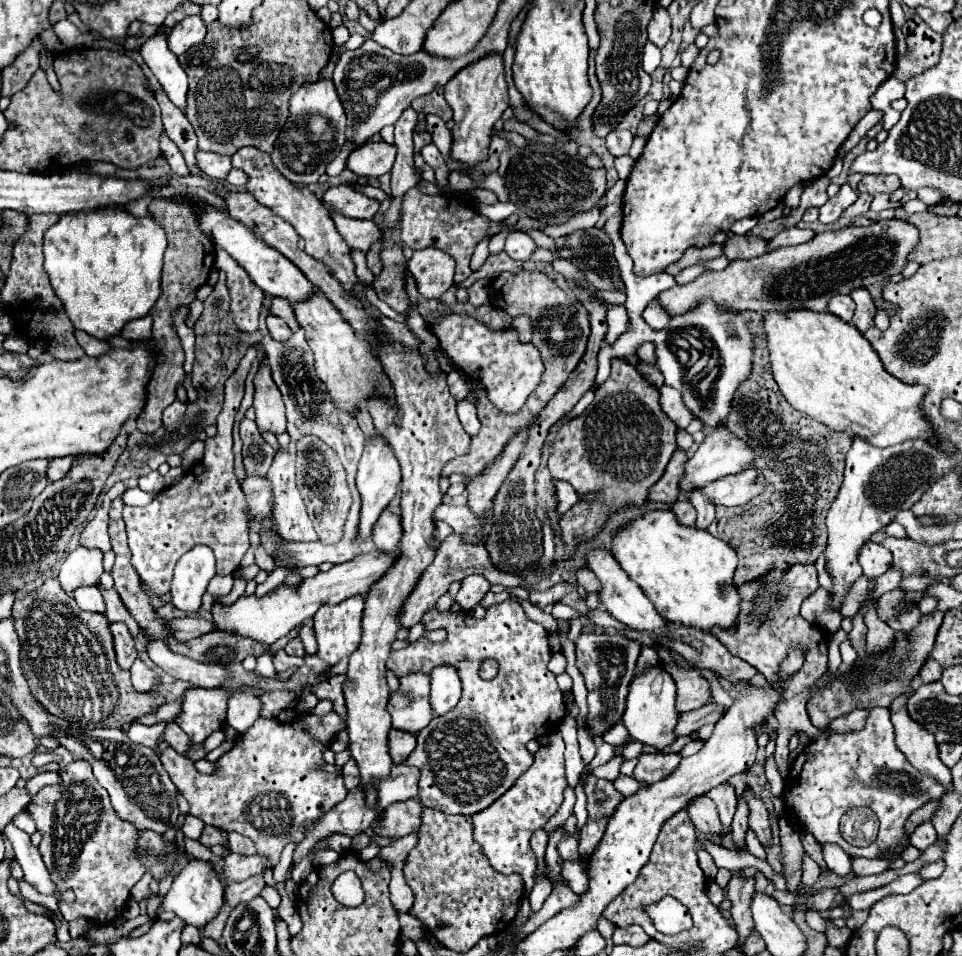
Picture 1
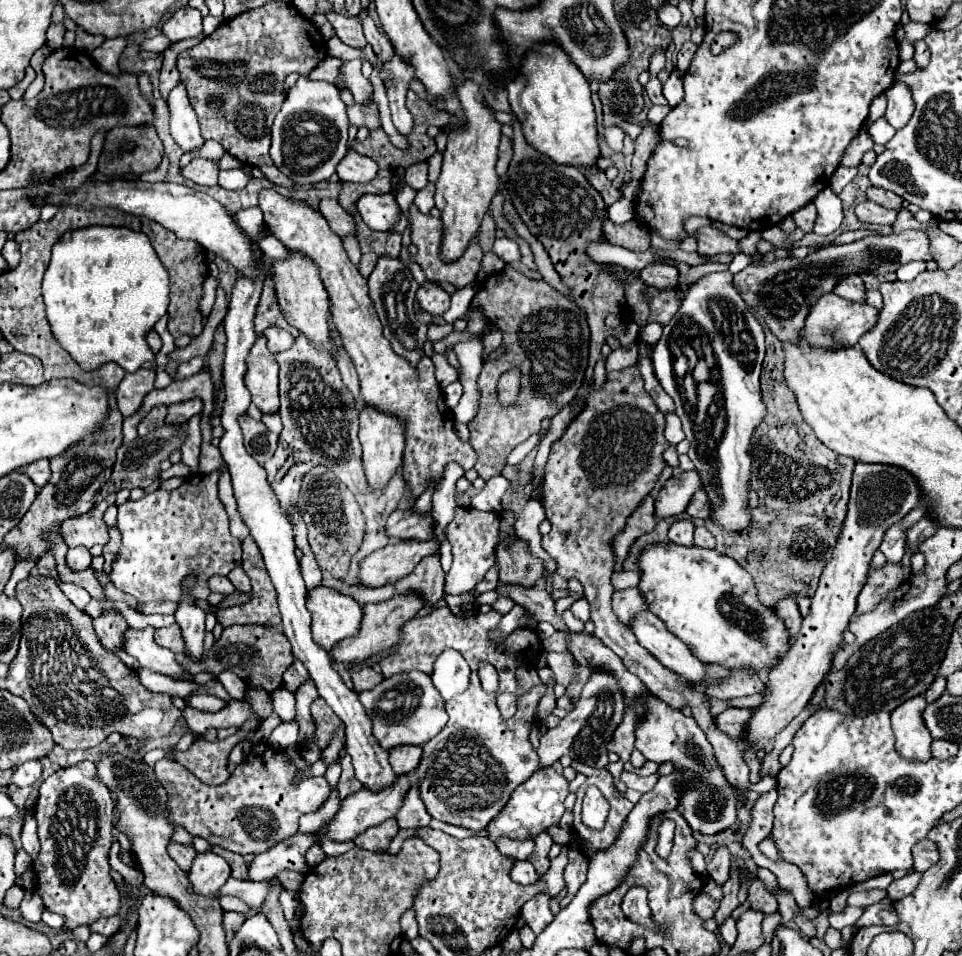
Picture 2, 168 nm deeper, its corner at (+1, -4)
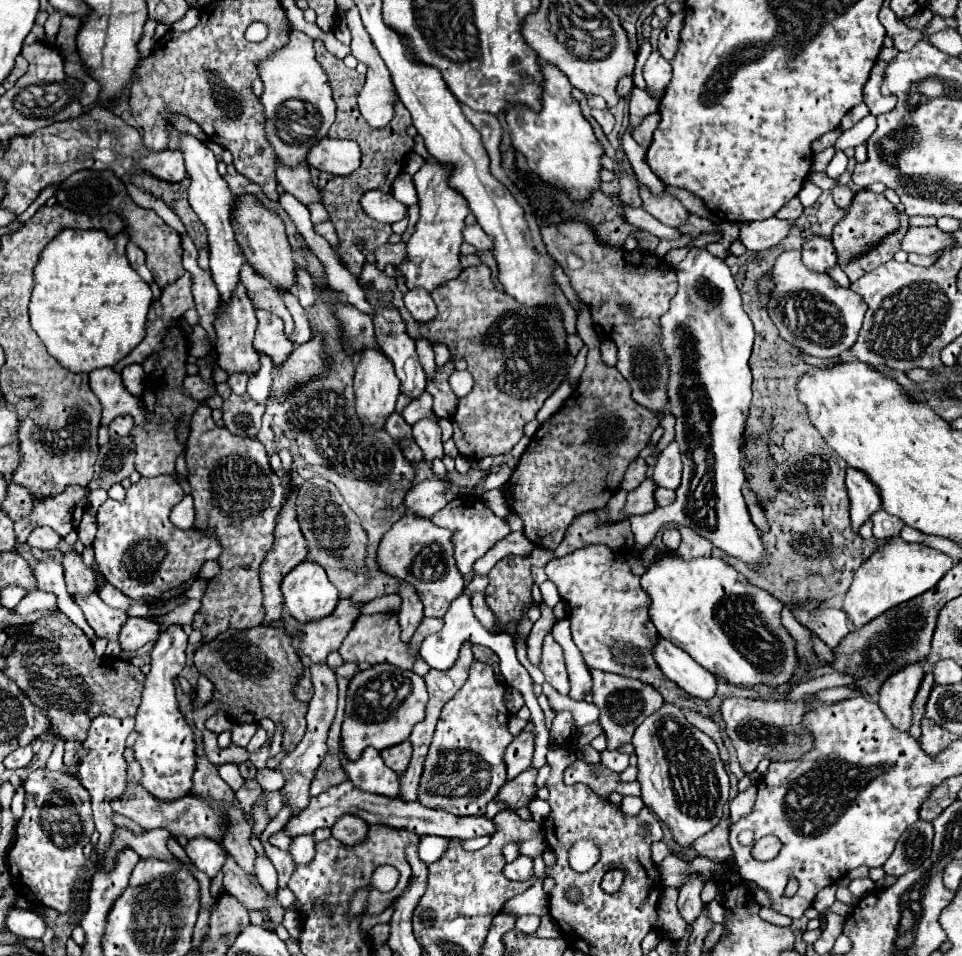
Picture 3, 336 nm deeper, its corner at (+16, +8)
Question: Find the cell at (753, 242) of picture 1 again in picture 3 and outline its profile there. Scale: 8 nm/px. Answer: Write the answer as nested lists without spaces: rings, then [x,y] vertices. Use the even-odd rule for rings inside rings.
[[[640,184],[640,198],[642,198],[642,208],[646,212],[650,212],[656,220],[660,220],[662,224],[680,228],[690,216],[688,210],[672,194],[664,194],[662,198],[654,198],[648,192],[648,188]]]

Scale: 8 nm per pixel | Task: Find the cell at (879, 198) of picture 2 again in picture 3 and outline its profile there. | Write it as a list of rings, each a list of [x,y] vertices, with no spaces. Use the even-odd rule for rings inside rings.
[[[864,188],[864,190],[860,190],[856,194],[854,206],[848,208],[846,216],[836,224],[836,230],[832,234],[836,254],[838,254],[838,258],[842,262],[848,262],[852,256],[858,256],[870,244],[876,244],[880,238],[894,232],[896,228],[898,228],[898,212],[896,212],[896,208],[884,198],[884,194],[876,194],[876,192],[870,192],[870,190]]]

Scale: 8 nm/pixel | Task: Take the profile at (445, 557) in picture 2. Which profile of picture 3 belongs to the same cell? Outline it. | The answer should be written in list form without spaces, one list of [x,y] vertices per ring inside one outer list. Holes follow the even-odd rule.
[[[438,478],[424,480],[408,490],[408,496],[404,496],[404,506],[408,512],[420,516],[420,518],[430,518],[436,514],[444,504],[454,500],[460,494],[460,486],[452,486],[446,492],[446,484],[440,482]]]

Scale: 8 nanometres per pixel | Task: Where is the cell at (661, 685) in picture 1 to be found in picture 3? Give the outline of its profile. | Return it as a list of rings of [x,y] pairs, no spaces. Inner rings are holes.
[[[664,704],[656,714],[644,718],[634,732],[632,746],[638,756],[642,800],[668,824],[678,846],[692,844],[722,820],[722,810],[730,792],[724,762],[720,760],[714,740],[692,726],[676,706]]]

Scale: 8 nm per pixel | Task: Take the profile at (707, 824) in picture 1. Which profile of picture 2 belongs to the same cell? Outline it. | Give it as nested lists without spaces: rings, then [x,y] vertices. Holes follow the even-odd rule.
[[[719,848],[713,856],[713,860],[707,864],[707,876],[717,884],[723,886],[729,880],[729,868],[731,868],[731,860],[729,860],[729,850],[727,848]]]

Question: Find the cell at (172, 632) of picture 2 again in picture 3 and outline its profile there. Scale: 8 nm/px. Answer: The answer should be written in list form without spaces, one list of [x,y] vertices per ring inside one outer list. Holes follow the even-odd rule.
[[[130,618],[120,630],[120,644],[124,650],[142,648],[148,642],[158,640],[160,624],[154,618]]]

